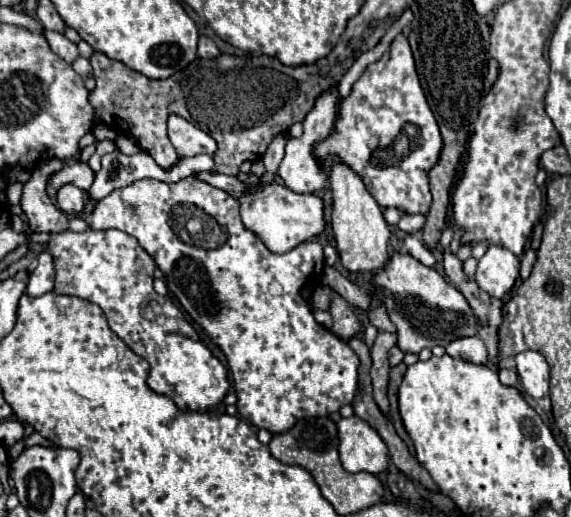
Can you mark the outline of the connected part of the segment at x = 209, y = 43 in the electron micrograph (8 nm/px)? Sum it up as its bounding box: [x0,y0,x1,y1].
[197,36,219,58]

